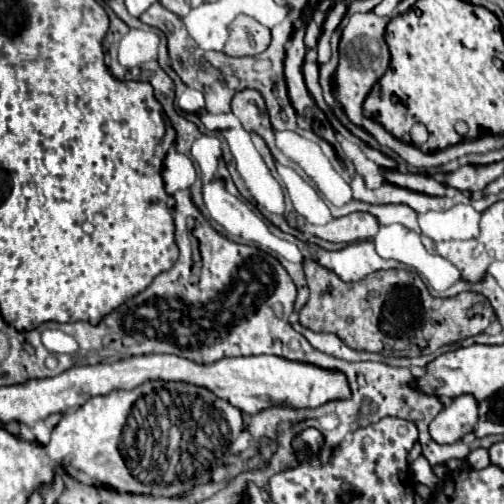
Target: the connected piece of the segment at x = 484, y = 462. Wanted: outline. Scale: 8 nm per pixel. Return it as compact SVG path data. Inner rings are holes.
M477 449L467 457L467 461L473 469L485 469L489 465L489 453L485 449Z

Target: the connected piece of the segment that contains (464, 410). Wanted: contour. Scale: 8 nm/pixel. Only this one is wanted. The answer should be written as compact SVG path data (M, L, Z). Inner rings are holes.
M471 395L455 397L429 425L435 443L449 445L461 441L477 423L477 401Z

